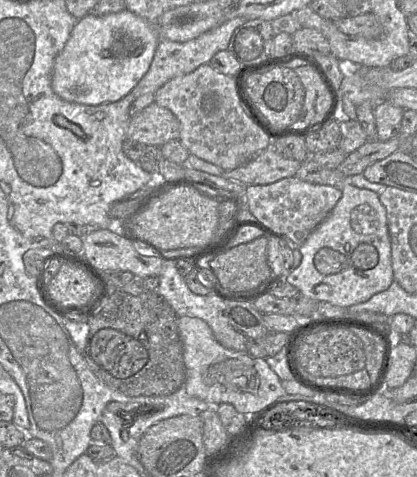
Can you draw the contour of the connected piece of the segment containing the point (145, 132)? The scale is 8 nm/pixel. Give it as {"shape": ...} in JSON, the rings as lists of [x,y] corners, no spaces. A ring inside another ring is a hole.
{"shape":[[[154,102],[131,117],[127,139],[161,146],[172,139],[179,139],[180,133],[178,118],[169,109]]]}

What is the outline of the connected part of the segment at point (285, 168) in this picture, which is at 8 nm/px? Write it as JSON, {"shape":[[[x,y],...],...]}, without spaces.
{"shape":[[[271,145],[249,163],[224,170],[222,176],[246,185],[265,185],[295,176],[300,165],[301,162],[278,154]]]}

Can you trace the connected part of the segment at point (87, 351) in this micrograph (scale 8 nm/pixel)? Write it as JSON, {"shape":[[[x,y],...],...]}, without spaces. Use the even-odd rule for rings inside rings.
{"shape":[[[121,290],[110,291],[88,318],[89,334],[80,354],[93,373],[114,391],[130,397],[168,396],[186,381],[178,318],[157,292],[134,296]]]}

